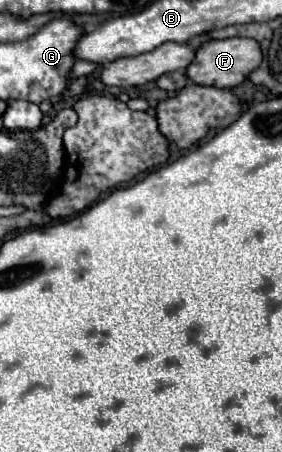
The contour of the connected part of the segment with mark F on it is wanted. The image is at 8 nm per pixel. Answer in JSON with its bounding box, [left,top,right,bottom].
[186,38,262,88]

